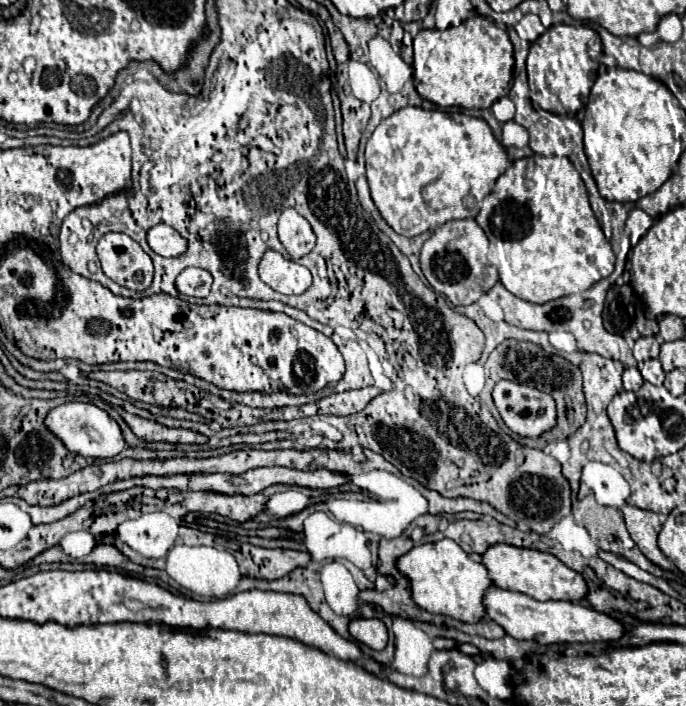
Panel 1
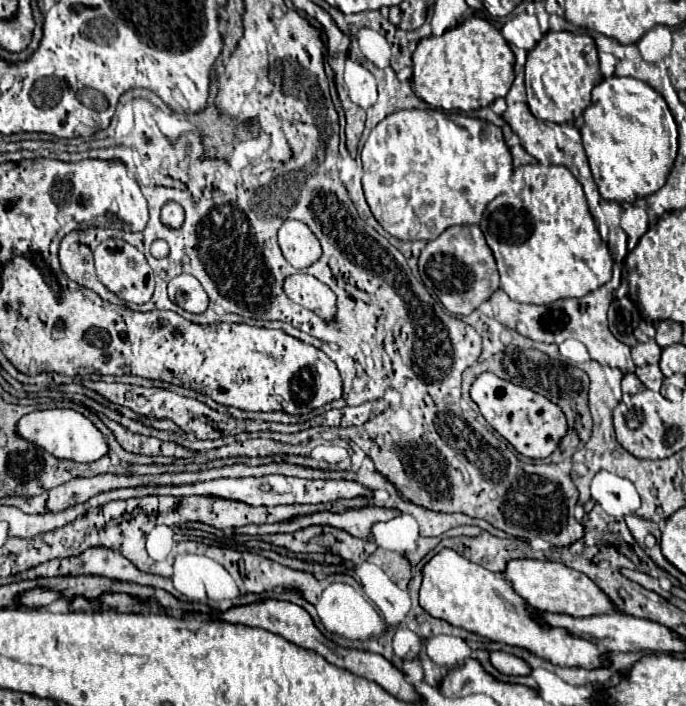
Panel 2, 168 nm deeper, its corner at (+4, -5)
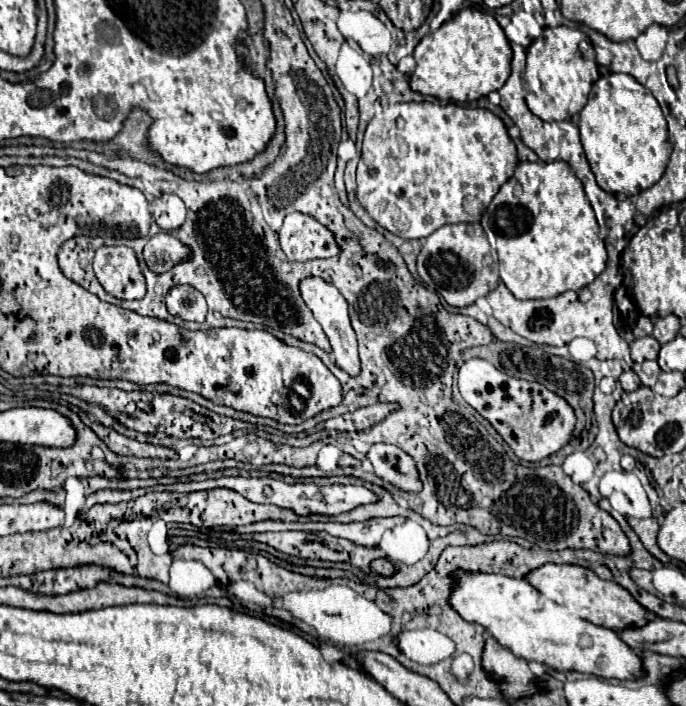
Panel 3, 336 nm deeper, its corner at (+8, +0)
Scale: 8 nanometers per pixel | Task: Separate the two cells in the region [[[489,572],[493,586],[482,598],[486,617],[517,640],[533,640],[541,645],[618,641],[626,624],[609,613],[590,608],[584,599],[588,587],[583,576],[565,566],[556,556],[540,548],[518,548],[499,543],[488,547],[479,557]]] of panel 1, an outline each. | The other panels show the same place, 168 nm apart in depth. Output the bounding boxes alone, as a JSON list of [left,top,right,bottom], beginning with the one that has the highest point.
[[479,543,588,602],[482,586,626,645]]

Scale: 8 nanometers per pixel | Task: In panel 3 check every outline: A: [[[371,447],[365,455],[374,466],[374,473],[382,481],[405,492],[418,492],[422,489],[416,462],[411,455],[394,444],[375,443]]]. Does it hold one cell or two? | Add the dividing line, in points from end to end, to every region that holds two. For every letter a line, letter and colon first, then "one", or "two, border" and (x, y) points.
A: one

